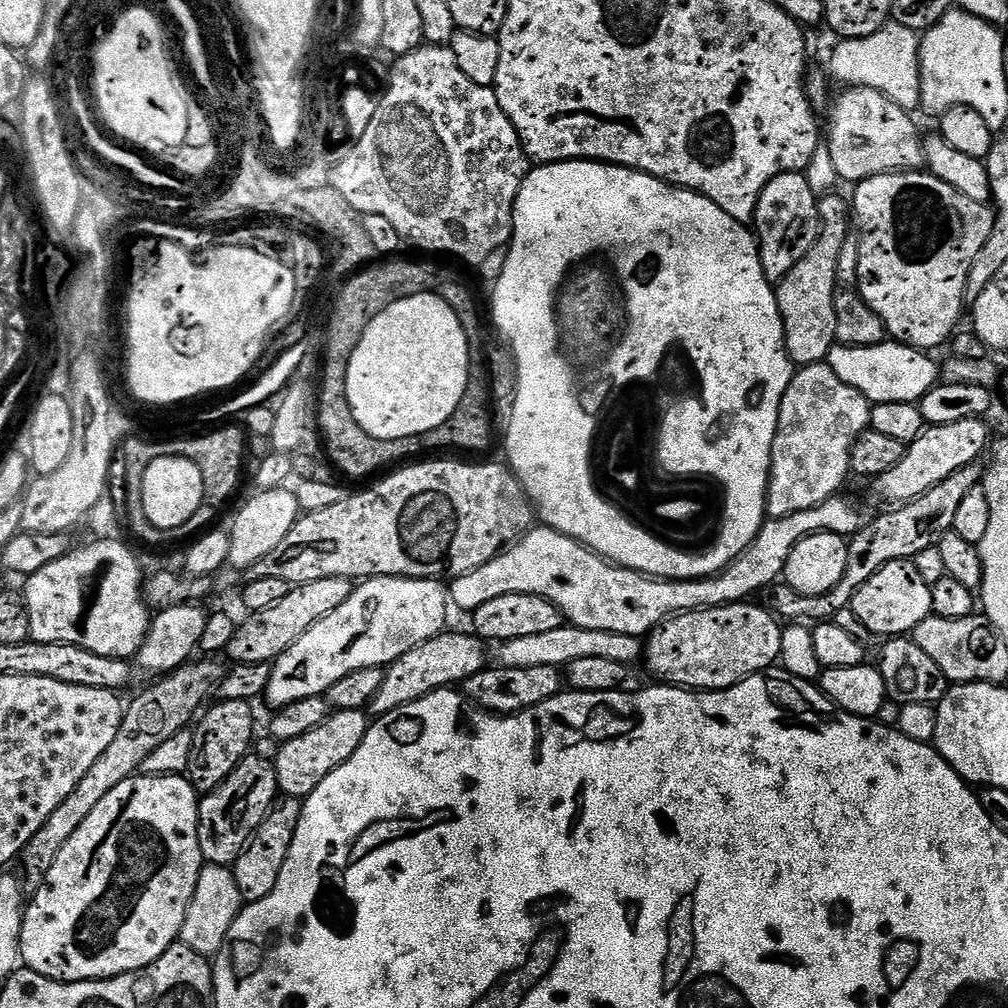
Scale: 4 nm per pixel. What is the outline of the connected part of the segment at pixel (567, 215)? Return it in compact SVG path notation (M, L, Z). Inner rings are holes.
M560 160L556 164L542 164L533 167L524 177L522 186L518 190L516 209L512 211L512 238L507 245L507 250L506 266L500 277L494 281L493 288L496 289L492 292L492 320L496 323L497 330L508 339L508 344L512 347L512 356L516 359L516 397L512 400L512 417L508 420L508 437L504 440L504 448L508 451L507 467L512 475L520 481L524 493L532 501L535 515L539 519L541 516L544 519L541 521L547 527L554 529L555 532L566 534L578 541L579 544L585 544L589 550L597 552L604 559L611 560L612 563L623 568L640 572L643 576L654 576L661 580L702 580L705 576L715 576L716 573L723 572L729 564L734 563L752 545L754 538L760 532L760 527L765 522L768 507L768 471L772 465L772 447L778 426L778 410L782 406L786 386L790 386L794 375L794 365L788 357L788 351L784 349L784 327L776 301L776 289L773 281L768 280L762 270L760 249L755 235L745 225L739 224L734 218L730 218L730 214L726 214L726 210L722 210L717 204L710 202L710 198L692 192L688 188L678 188L674 184L667 184L664 180L654 178L645 172L638 172L634 168L621 168L619 164L605 164L598 160ZM612 428L616 431L617 436L617 440L613 444ZM632 428L636 431L636 436L627 440ZM631 448L640 448L641 454L648 459L649 476L616 476L613 478L612 484L606 485L604 493L599 496L595 486L592 485L592 460L596 460L597 470L604 472L608 468L608 459L611 456L616 460L624 460ZM660 468L665 468L666 471L673 472L676 476L662 476L658 473Z

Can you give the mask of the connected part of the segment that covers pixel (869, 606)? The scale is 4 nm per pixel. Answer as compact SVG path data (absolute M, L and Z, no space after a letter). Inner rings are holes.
M895 560L882 566L882 570L878 570L878 574L874 574L858 594L854 594L852 609L858 618L862 618L866 630L870 630L873 637L895 638L911 634L918 622L932 615L932 590L930 585L922 582L911 562Z

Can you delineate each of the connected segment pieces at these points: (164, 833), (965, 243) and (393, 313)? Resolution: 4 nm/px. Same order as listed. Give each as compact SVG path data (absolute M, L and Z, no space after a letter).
M137 774L131 776L126 782L118 782L90 815L86 822L70 834L66 846L58 850L58 858L54 858L54 866L50 866L50 874L44 876L40 889L31 897L32 902L24 909L22 934L20 935L20 958L27 967L51 980L62 980L73 984L79 980L108 980L112 976L121 976L139 968L145 968L155 962L171 944L177 943L184 919L188 913L190 902L194 898L194 890L198 886L200 869L206 861L200 852L198 842L198 818L200 806L198 793L192 783L183 775L179 776L146 776Z
M927 170L878 174L874 178L866 178L860 181L859 184L855 185L853 192L856 193L850 196L850 212L854 217L855 231L856 228L860 231L860 241L858 241L858 278L856 279L856 288L860 293L860 297L871 306L874 314L878 314L878 318L882 318L887 335L893 341L921 350L933 350L932 348L938 347L939 344L946 343L951 338L952 331L955 330L956 323L960 320L960 315L963 312L965 315L964 287L968 281L970 266L974 266L974 258L978 258L978 250L982 250L982 246L986 246L986 238L990 238L992 233L993 209L988 204L979 204L970 198L966 198L966 194L958 194L958 190L954 190L954 186L942 182Z
M423 292L402 298L402 302L394 302L394 306L386 306L386 310L382 310L382 314L378 314L378 318L374 318L374 322L370 322L370 326L366 326L366 330L362 334L362 342L358 342L358 346L350 358L350 366L346 370L346 398L350 402L350 410L354 410L354 418L358 422L358 426L362 426L362 430L366 430L366 434L383 440L401 440L411 436L420 436L427 429L436 428L447 420L448 414L455 410L456 404L462 402L465 383L466 341L462 322L458 322L454 310L445 300L429 292Z

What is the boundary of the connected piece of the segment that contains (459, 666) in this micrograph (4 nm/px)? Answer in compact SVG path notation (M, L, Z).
M445 630L440 635L414 646L414 650L406 650L402 658L387 665L382 686L378 686L378 694L374 694L370 705L373 717L390 714L390 710L398 710L402 705L414 702L440 688L463 685L474 674L478 674L486 666L484 660L485 641L475 634L467 636L464 632Z

